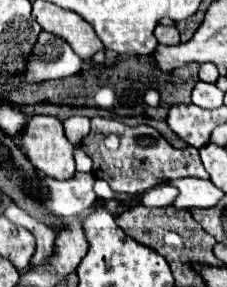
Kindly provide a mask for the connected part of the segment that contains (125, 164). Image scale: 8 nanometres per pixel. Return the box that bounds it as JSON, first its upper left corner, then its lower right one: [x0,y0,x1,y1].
[80,118,208,194]

